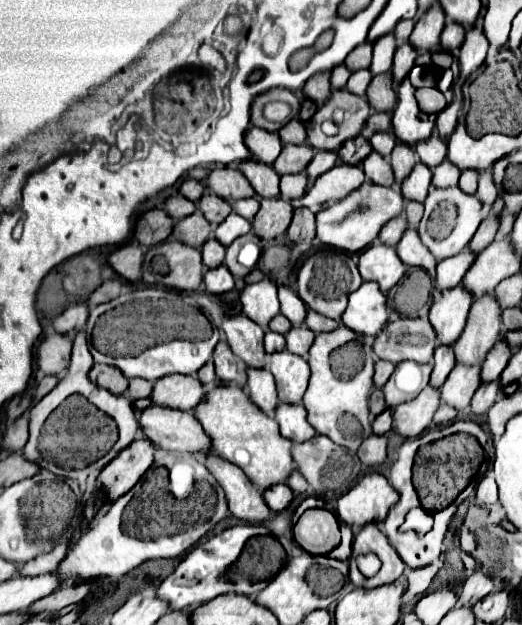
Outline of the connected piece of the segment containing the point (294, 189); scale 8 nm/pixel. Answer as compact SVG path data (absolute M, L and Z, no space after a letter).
M306 171L302 173L294 173L294 175L284 175L280 179L280 197L284 201L292 201L296 197L302 197L308 185L308 177Z

